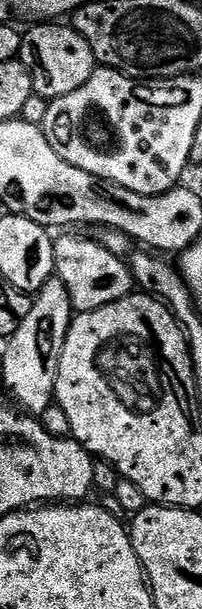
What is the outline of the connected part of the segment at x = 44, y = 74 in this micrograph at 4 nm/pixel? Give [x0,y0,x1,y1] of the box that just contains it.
[22,22,98,102]

